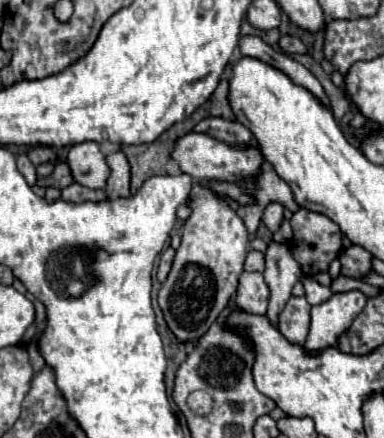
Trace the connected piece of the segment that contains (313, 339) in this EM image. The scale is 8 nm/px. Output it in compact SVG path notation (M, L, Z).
M362 292L334 294L330 300L312 306L312 326L304 350L324 350L324 346L338 346L340 334L348 330L352 320L362 312L366 296Z

